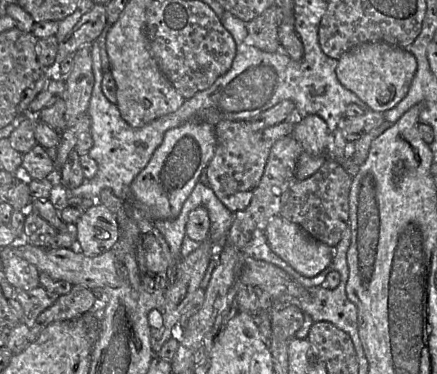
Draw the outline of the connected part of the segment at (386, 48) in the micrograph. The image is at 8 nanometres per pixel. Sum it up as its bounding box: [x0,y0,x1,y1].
[336,42,416,113]

